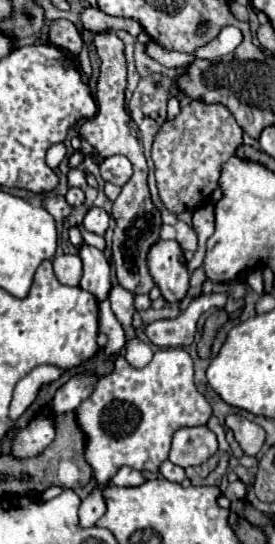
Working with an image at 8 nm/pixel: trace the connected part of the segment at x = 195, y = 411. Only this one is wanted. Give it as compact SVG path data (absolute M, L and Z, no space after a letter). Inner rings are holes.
M180 348L156 350L148 368L142 370L136 370L124 358L118 358L114 362L114 372L110 376L100 376L92 396L76 410L78 424L88 436L86 460L98 480L98 488L80 504L80 524L94 526L106 512L102 488L122 466L136 464L136 470L158 472L160 462L168 458L174 430L180 426L202 426L210 416L210 404L196 390L188 352Z

